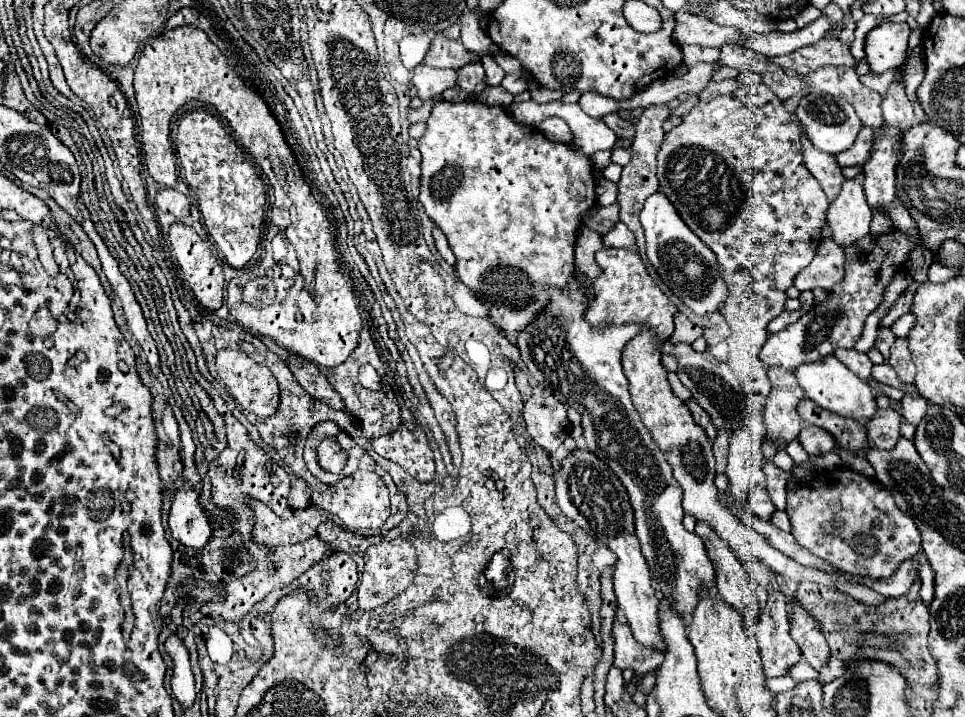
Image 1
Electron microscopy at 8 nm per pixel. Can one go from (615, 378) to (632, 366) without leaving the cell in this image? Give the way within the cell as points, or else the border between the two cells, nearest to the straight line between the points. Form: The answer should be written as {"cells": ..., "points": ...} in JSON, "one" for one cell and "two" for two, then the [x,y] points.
{"cells":"two","points":[[644,329],[634,338],[631,338],[622,351],[623,372],[625,372],[631,400],[637,412]]}

